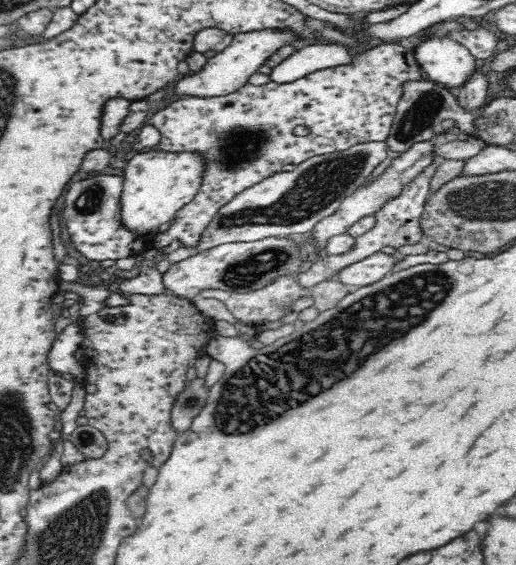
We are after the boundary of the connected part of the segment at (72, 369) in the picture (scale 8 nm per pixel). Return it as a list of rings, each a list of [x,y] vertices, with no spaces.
[[[73,323],[59,333],[53,342],[49,353],[50,369],[61,373],[71,373],[77,381],[83,381],[86,377],[86,368],[83,361],[75,359],[75,351],[83,343],[84,333],[82,327]]]

